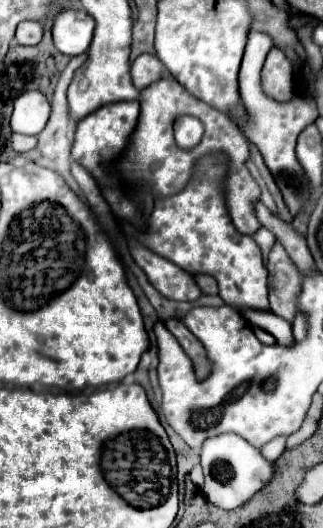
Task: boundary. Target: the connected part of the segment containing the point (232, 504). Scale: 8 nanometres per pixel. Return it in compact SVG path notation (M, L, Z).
M234 433L216 435L216 437L206 439L206 443L202 445L200 461L204 467L202 491L204 491L206 499L212 505L216 505L220 509L228 509L228 511L238 509L246 501L250 501L264 485L270 483L270 479L274 475L274 463L264 459L264 455L260 453L258 447L250 447L250 443L246 443L246 439L242 439L240 435L234 435Z

